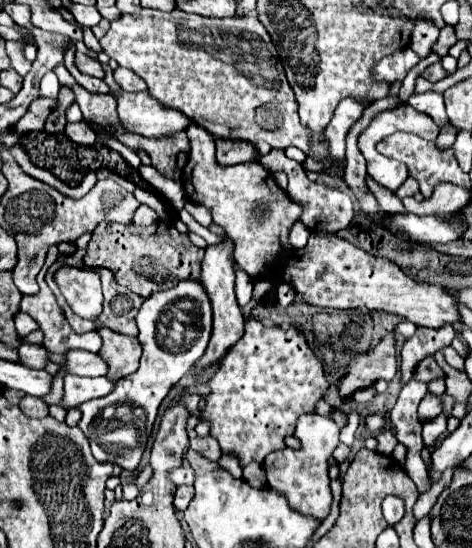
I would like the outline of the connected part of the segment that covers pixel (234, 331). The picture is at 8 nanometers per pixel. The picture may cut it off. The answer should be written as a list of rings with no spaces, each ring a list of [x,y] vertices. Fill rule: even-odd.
[[[225,238],[219,244],[209,244],[207,246],[207,252],[205,252],[205,258],[203,258],[203,264],[201,264],[201,278],[199,278],[199,282],[203,284],[207,296],[211,300],[211,308],[213,308],[213,330],[211,330],[209,346],[207,346],[205,354],[201,356],[201,360],[195,364],[195,370],[201,370],[203,366],[221,360],[221,356],[243,334],[243,314],[241,314],[241,308],[239,308],[239,304],[235,300],[235,292],[233,292],[233,286],[235,286],[235,270],[233,270],[235,258],[233,258],[233,254],[235,254],[235,244],[233,244],[233,240]]]

